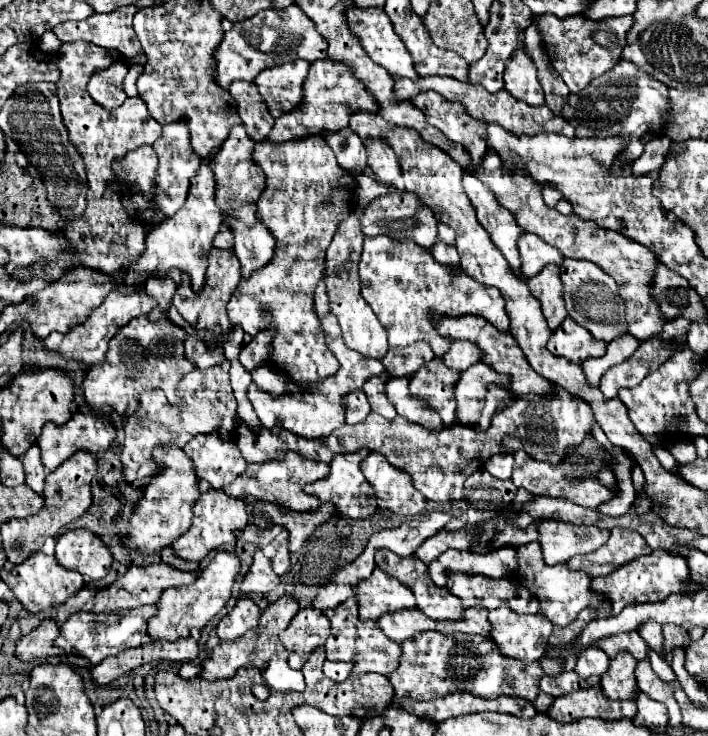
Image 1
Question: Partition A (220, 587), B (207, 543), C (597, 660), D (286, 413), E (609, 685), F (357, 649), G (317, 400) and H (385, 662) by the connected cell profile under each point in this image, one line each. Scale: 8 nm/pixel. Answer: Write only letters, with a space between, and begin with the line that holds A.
A
B
C
D G
E
F H

